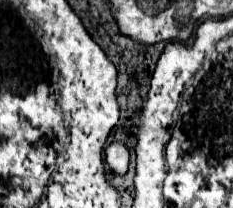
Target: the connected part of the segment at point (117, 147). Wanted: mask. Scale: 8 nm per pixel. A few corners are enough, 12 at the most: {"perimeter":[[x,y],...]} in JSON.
{"perimeter":[[124,141],[106,147],[106,165],[114,175],[124,175],[130,149]]}

